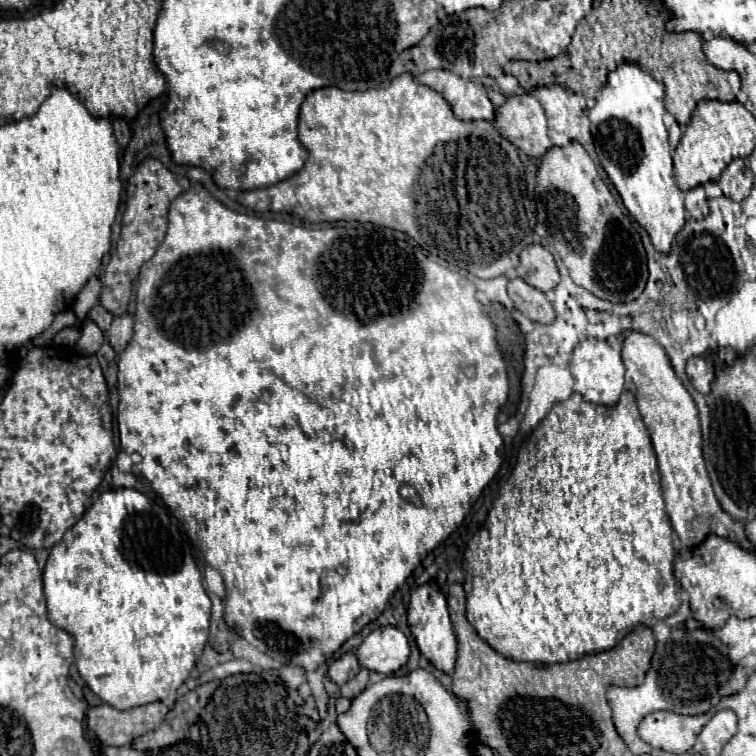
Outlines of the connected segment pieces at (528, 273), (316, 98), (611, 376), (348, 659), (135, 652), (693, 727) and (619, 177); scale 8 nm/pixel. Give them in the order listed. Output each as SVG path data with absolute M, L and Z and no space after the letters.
M531 244L521 250L519 258L521 264L517 268L517 274L521 280L525 280L527 284L531 284L541 292L555 290L561 278L553 254L547 248L543 248L541 244Z
M411 74L397 76L389 88L365 90L365 92L345 92L341 88L317 88L307 94L299 110L299 142L307 150L305 166L287 180L281 180L269 188L257 188L249 192L239 192L237 202L253 212L287 212L305 222L337 222L337 220L357 220L371 222L377 226L393 228L405 232L407 236L419 234L415 222L411 222L411 210L407 210L407 190L419 174L419 166L427 160L427 154L435 150L439 142L455 142L459 138L491 138L499 142L511 158L515 158L517 148L499 134L493 122L461 122L451 112L451 106L435 90L417 84Z
M587 338L579 342L573 350L569 370L575 378L575 392L579 392L585 400L601 406L615 406L617 398L623 394L623 384L625 384L625 366L621 360L621 354L613 350L605 340L597 338Z
M345 652L341 658L337 658L335 662L329 664L329 672L327 676L335 682L335 684L345 684L347 680L355 678L361 670L361 664L357 660L357 654L355 652Z
M119 488L119 489L111 489L109 491L103 492L93 504L91 504L91 508L89 510L85 510L85 514L81 516L81 520L75 524L75 526L71 526L65 534L63 534L63 540L59 542L59 544L55 544L53 546L53 550L51 550L51 554L49 554L49 558L47 558L47 564L45 564L45 570L43 570L43 592L45 592L45 598L47 598L47 616L49 616L49 620L55 624L55 626L59 626L59 628L63 628L65 632L69 632L69 634L73 634L73 638L75 638L75 664L77 664L77 670L79 670L79 674L81 674L81 678L85 680L85 684L101 698L101 701L105 704L109 704L109 706L113 706L113 708L117 708L117 710L129 710L129 708L135 708L135 706L143 706L143 704L151 704L151 702L159 702L159 700L165 700L167 696L169 696L169 692L171 690L177 690L180 686L183 685L185 680L189 678L189 673L191 670L198 670L197 664L201 658L201 654L203 654L205 644L207 644L207 640L209 640L209 632L211 632L211 596L209 594L213 594L213 592L209 592L209 588L207 588L207 582L205 582L205 572L204 572L204 580L201 582L201 572L197 570L197 564L195 564L195 560L193 560L193 554L191 554L191 546L189 546L189 540L183 536L183 532L181 532L181 528L179 528L179 524L177 524L177 520L163 508L163 506L159 506L159 504L155 504L155 502L151 502L147 496L143 496L143 493L133 489L133 488Z
M711 708L699 716L681 716L675 712L651 712L639 724L639 736L653 748L661 748L673 754L687 752L709 718L717 712Z
M621 64L609 72L605 86L595 98L595 106L587 110L595 150L609 180L617 188L629 214L647 230L653 246L667 252L675 234L685 224L683 192L673 176L667 130L663 124L663 84L639 66Z

